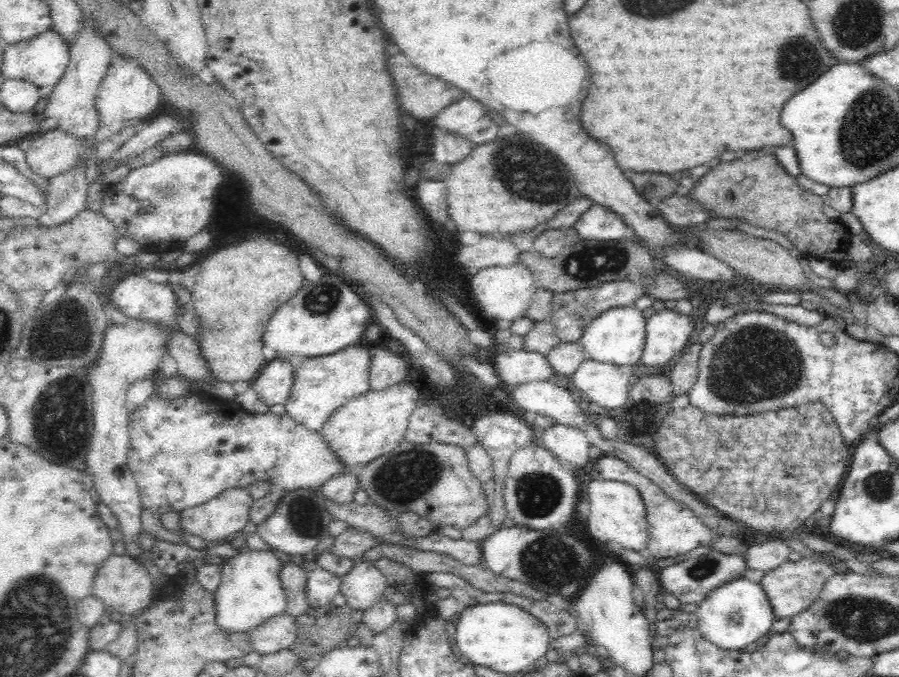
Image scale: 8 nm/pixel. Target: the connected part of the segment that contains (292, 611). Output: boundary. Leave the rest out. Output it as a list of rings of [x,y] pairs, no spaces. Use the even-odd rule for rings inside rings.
[[[284,560],[279,578],[284,595],[288,600],[286,613],[297,618],[300,614],[308,612],[309,603],[305,596],[307,572],[301,568],[299,561]]]

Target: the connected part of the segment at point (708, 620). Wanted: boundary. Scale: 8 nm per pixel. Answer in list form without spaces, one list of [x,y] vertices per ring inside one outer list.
[[[746,578],[726,582],[712,590],[707,598],[698,604],[696,614],[699,632],[712,644],[723,650],[738,650],[757,642],[767,634],[774,620],[772,606],[762,586]]]

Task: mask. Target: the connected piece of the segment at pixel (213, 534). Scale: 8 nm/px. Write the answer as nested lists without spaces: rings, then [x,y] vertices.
[[[228,489],[207,503],[200,503],[198,506],[180,511],[180,530],[184,534],[201,538],[207,544],[229,541],[240,535],[242,528],[248,524],[252,503],[248,489]]]

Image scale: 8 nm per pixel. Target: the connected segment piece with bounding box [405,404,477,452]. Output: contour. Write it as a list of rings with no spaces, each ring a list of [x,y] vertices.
[[[421,405],[410,415],[405,440],[414,444],[437,442],[455,444],[468,452],[477,443],[471,427],[458,420],[446,418],[432,405]]]

